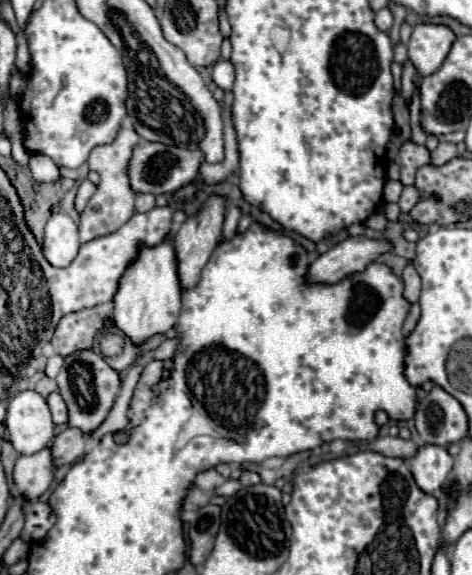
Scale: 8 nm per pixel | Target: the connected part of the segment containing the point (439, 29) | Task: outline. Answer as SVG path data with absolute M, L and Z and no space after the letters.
M418 23L408 41L408 57L420 75L434 73L446 59L456 35L446 25Z

